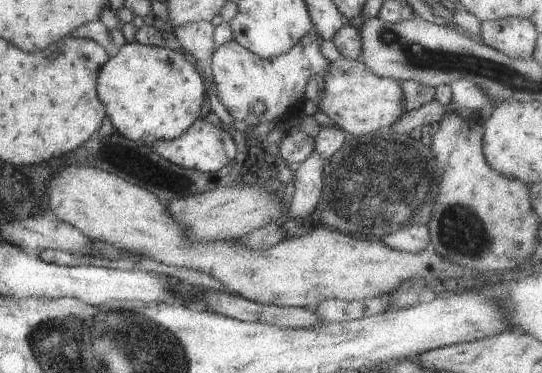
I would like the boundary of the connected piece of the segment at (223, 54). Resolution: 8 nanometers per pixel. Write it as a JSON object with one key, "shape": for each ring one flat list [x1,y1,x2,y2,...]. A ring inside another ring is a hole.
{"shape":[[313,30,293,48,270,59,255,55,234,38,218,47,211,57,213,78,218,98,234,120,245,120,249,126,272,121,279,126,283,116,294,115,306,98,307,81,314,74,325,76,330,69,331,62,320,50,322,39,317,30],[255,104,263,104,263,108,255,112]]}

